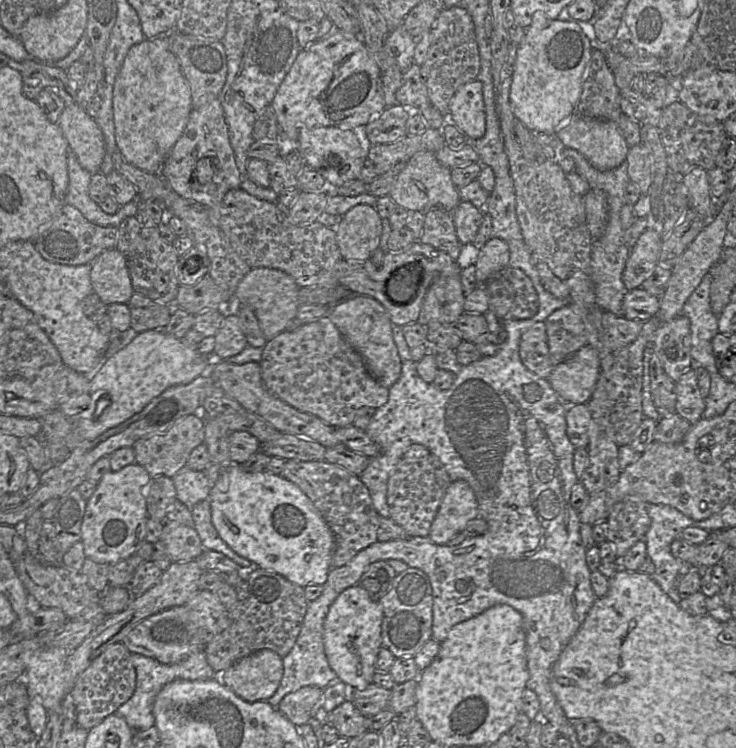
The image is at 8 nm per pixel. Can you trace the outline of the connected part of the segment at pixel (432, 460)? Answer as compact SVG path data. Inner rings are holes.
M432 454L422 459L402 458L388 479L387 506L389 518L409 537L426 537L439 509L444 493L451 483L441 462Z

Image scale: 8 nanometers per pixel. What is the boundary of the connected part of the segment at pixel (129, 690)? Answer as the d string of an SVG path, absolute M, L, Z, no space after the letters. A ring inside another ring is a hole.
M122 643L110 645L77 677L70 691L78 727L90 731L99 725L133 696L135 688L136 671L131 663L131 653Z

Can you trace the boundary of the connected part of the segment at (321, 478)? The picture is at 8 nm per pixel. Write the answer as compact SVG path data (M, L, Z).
M285 460L280 475L295 484L308 497L333 533L335 547L331 559L332 568L343 566L359 551L377 541L379 515L359 476L325 460Z

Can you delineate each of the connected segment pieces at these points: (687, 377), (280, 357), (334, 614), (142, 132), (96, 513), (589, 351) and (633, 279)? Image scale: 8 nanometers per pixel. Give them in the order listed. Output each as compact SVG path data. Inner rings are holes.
M691 367L675 382L675 413L690 425L702 418L705 399L701 396L695 370Z
M329 316L305 324L293 332L283 331L276 335L264 346L259 364L262 380L273 395L334 428L352 425L361 408L371 407L377 410L389 399L389 390L370 375L361 355L345 340Z
M355 585L343 590L331 604L324 622L324 650L331 669L338 679L356 690L365 690L373 683L378 653L382 647L381 624L383 610L379 602L372 600L367 592Z
M167 35L145 39L132 46L113 86L115 139L125 159L146 172L160 173L164 161L182 135L192 109L191 89L176 56L169 49Z
M133 463L120 471L108 471L97 483L86 503L81 526L85 557L96 563L117 564L131 557L145 542L147 507L146 490L151 482L147 471Z
M586 344L554 366L548 382L567 405L587 403L599 375L599 352Z
M652 227L647 228L630 251L622 281L627 290L641 287L658 264L661 236Z

